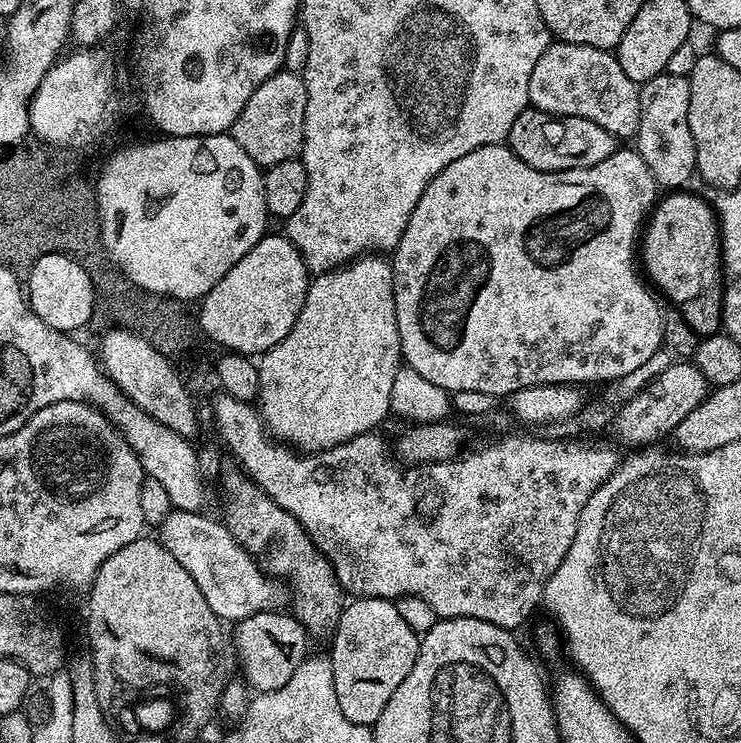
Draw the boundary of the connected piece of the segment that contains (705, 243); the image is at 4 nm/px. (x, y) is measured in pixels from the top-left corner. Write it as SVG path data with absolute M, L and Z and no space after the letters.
M676 190L665 196L668 197L665 200L663 197L653 207L650 215L647 217L646 227L642 232L642 268L646 276L646 271L648 271L649 277L647 276L647 279L653 285L657 282L666 282L666 278L676 274L676 266L682 268L682 266L688 266L688 264L692 264L692 268L704 268L702 274L706 274L706 276L710 276L710 274L714 276L716 264L722 260L722 249L720 246L720 225L713 205L709 201L707 204L700 196L691 196L688 190Z

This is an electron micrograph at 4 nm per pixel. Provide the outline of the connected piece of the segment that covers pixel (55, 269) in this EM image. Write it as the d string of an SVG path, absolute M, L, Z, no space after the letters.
M46 254L42 258L38 258L38 262L34 262L34 266L28 269L26 279L28 279L28 284L26 280L28 304L32 308L32 312L38 314L38 318L42 318L42 322L46 322L46 326L69 334L79 333L79 328L87 329L89 327L92 307L95 304L95 286L90 282L90 274L86 274L86 270L82 270L82 266L78 266L78 262L74 262L62 254Z

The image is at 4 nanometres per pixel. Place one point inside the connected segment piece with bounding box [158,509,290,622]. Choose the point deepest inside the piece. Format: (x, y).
(234, 586)

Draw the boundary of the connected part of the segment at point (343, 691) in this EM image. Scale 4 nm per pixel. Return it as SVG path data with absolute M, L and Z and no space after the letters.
M366 596L345 603L336 633L330 638L330 659L334 670L334 694L338 694L338 706L342 706L342 714L346 714L350 722L369 726L376 723L382 710L386 710L386 702L390 702L394 690L398 690L398 686L406 682L406 674L414 670L420 642L421 637L410 630L410 626L406 626L406 621L402 619L402 614L398 614L393 601L384 600L380 596Z

